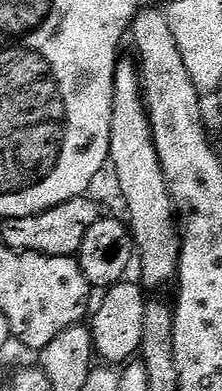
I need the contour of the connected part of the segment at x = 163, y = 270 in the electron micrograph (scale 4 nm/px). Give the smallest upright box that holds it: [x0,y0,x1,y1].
[109,60,181,292]

